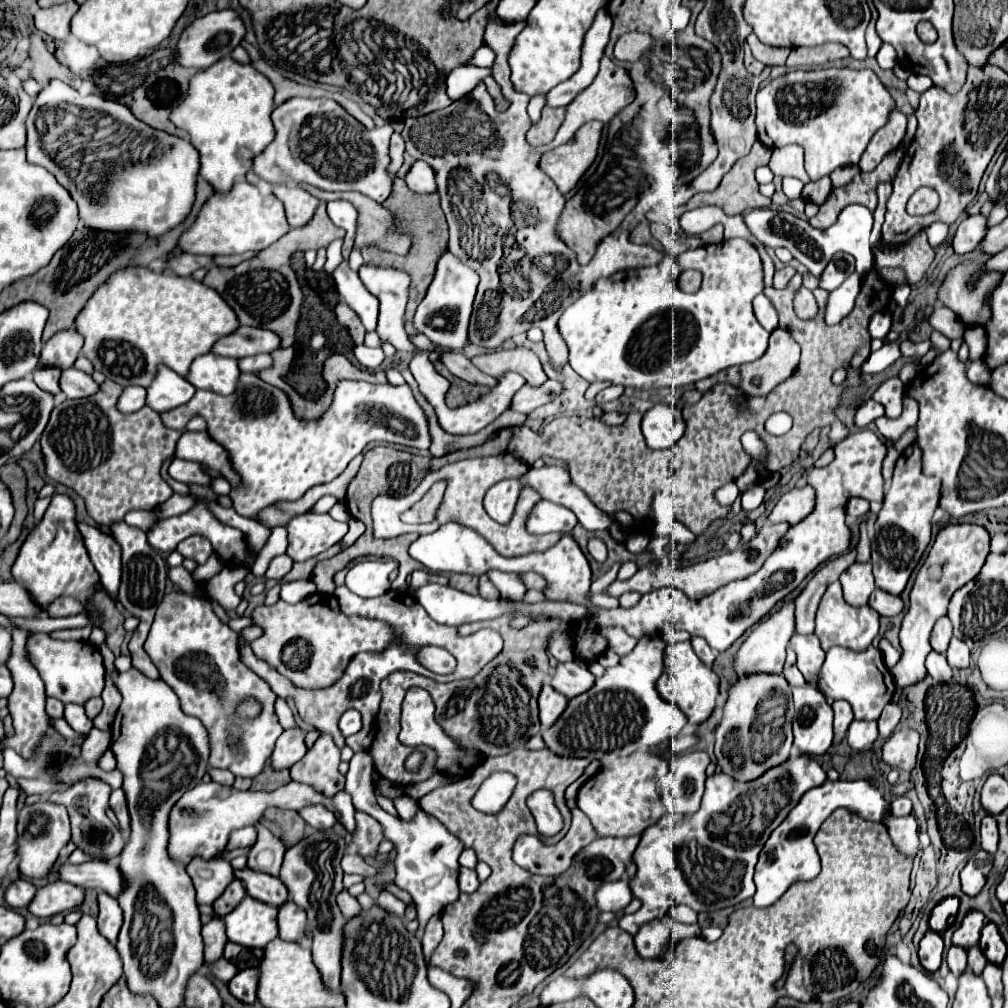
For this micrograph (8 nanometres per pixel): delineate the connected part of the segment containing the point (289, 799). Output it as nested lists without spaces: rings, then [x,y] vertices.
[[[208,782],[208,784],[198,784],[196,788],[188,790],[172,808],[170,812],[170,844],[168,844],[168,852],[174,860],[188,864],[188,860],[192,860],[192,856],[202,856],[202,858],[212,858],[218,856],[224,850],[224,844],[228,844],[228,834],[232,830],[244,828],[244,826],[252,826],[260,820],[260,816],[264,814],[266,808],[276,806],[276,808],[288,808],[288,810],[302,810],[304,806],[310,804],[324,804],[330,812],[338,814],[338,822],[346,828],[346,832],[354,832],[354,806],[352,806],[352,798],[348,796],[348,792],[340,790],[334,796],[324,796],[322,792],[314,790],[308,784],[300,784],[300,782],[290,782],[274,792],[252,792],[252,790],[236,790],[232,786],[220,786],[216,782]]]

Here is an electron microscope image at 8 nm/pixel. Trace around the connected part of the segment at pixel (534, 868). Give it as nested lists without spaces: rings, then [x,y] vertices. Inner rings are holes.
[[[572,810],[572,826],[568,830],[568,834],[554,846],[546,846],[542,844],[536,836],[530,836],[530,834],[522,834],[518,836],[518,840],[514,842],[514,848],[512,848],[512,860],[522,866],[524,870],[532,872],[532,874],[540,874],[540,876],[558,876],[562,872],[566,872],[570,868],[570,862],[574,858],[574,854],[584,848],[586,844],[590,844],[592,840],[596,838],[596,832],[592,834],[592,824],[588,820],[588,816],[584,816],[582,810]]]

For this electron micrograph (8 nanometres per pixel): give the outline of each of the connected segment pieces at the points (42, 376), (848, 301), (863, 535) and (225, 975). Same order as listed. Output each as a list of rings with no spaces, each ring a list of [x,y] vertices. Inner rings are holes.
[[[38,368],[34,372],[34,382],[38,388],[42,388],[44,392],[60,398],[60,386],[58,386],[58,380],[60,380],[60,370],[58,368]]]
[[[852,274],[848,280],[844,280],[844,284],[840,288],[830,292],[825,311],[827,324],[837,324],[844,316],[848,316],[852,312],[854,300],[860,292],[860,282],[862,282],[860,274]]]
[[[867,521],[860,525],[860,540],[858,543],[858,560],[866,562],[871,555],[871,548],[868,539]]]
[[[218,958],[218,960],[212,962],[212,964],[204,962],[204,966],[210,970],[210,974],[214,974],[214,976],[216,976],[218,980],[222,980],[222,982],[228,982],[228,980],[238,972],[238,968],[236,968],[232,962],[224,960],[224,958]]]

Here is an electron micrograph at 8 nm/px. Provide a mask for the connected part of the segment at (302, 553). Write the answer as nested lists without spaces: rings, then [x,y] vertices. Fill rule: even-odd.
[[[300,514],[288,524],[288,556],[304,562],[338,544],[348,530],[346,522],[334,520],[330,514]]]

